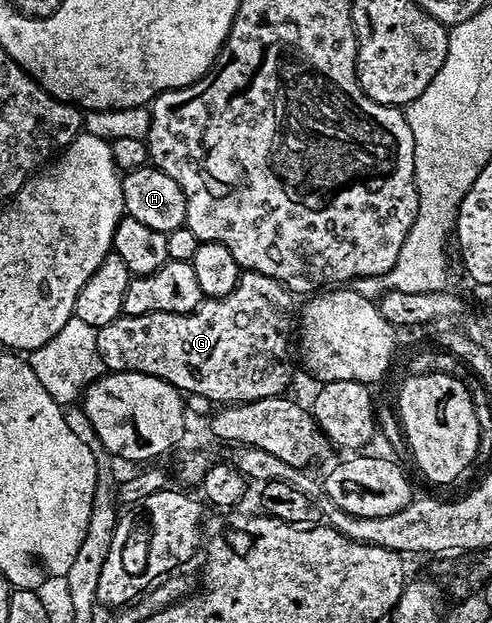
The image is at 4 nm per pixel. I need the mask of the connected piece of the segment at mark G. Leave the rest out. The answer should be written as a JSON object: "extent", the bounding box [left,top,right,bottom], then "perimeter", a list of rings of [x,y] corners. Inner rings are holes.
{"extent":[96,270,293,404],"perimeter":[[[249,270],[240,273],[237,288],[233,288],[233,292],[229,292],[229,296],[208,298],[197,309],[188,314],[174,314],[173,312],[153,312],[141,316],[123,314],[117,320],[113,320],[113,324],[98,327],[96,332],[97,350],[108,371],[122,372],[128,370],[138,374],[152,374],[169,384],[173,384],[184,395],[197,393],[207,396],[214,404],[238,404],[240,402],[256,402],[262,398],[278,398],[288,393],[287,385],[291,382],[291,354],[293,358],[293,310],[291,314],[291,301],[293,301],[293,295],[286,286],[282,286],[280,282],[265,276],[261,272]]]}

